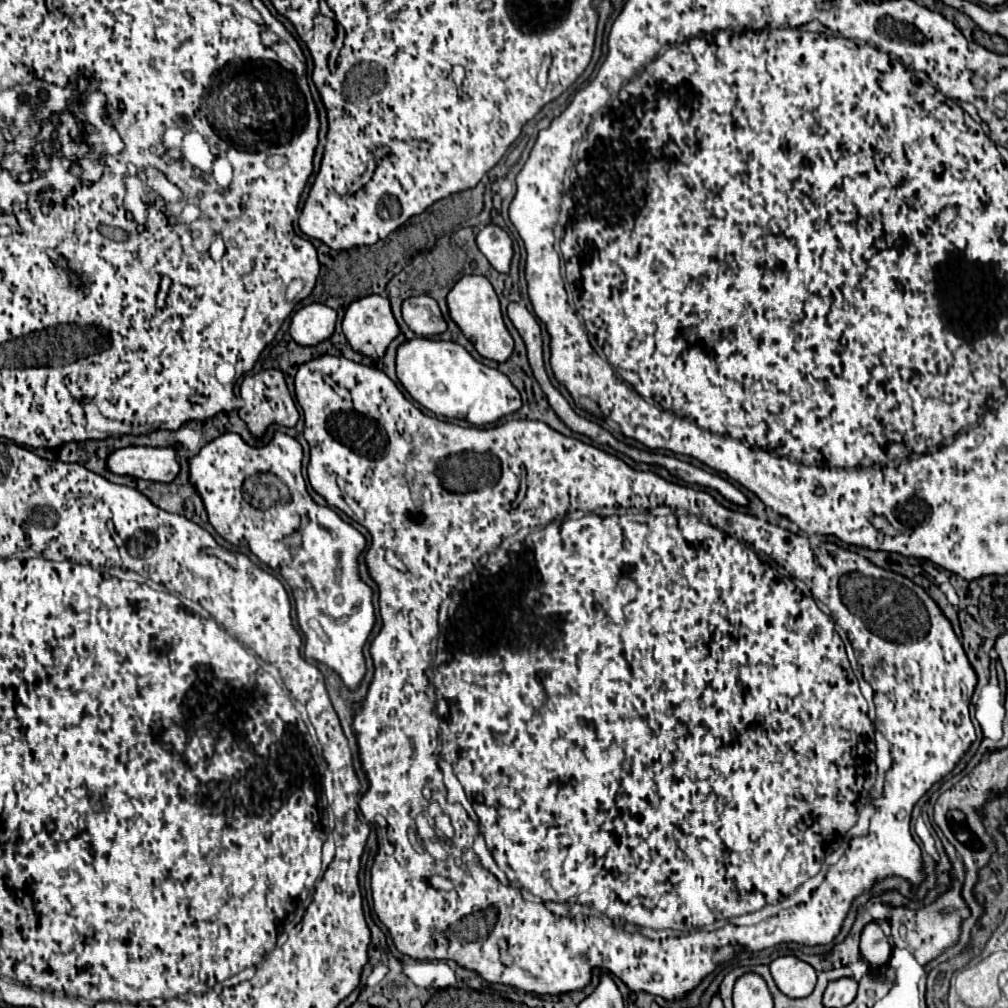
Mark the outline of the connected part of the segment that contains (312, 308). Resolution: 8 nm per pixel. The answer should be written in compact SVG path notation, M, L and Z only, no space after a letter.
M326 304L302 306L290 320L290 336L302 346L314 346L332 336L336 310Z

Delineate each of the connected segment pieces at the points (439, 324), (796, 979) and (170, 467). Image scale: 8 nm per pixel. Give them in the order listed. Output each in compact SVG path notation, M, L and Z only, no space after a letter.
M412 296L402 304L402 316L408 328L418 336L434 336L446 330L446 322L434 298L430 296Z
M780 956L770 964L776 986L790 998L804 998L814 990L816 972L796 956Z
M130 446L114 450L106 460L106 470L118 476L132 476L150 482L170 482L180 472L174 448Z

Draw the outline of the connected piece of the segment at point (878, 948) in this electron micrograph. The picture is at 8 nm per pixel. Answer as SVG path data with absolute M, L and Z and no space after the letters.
M870 922L864 926L862 936L860 936L860 952L868 960L872 968L880 968L890 960L890 944L888 936L882 932L878 922Z

